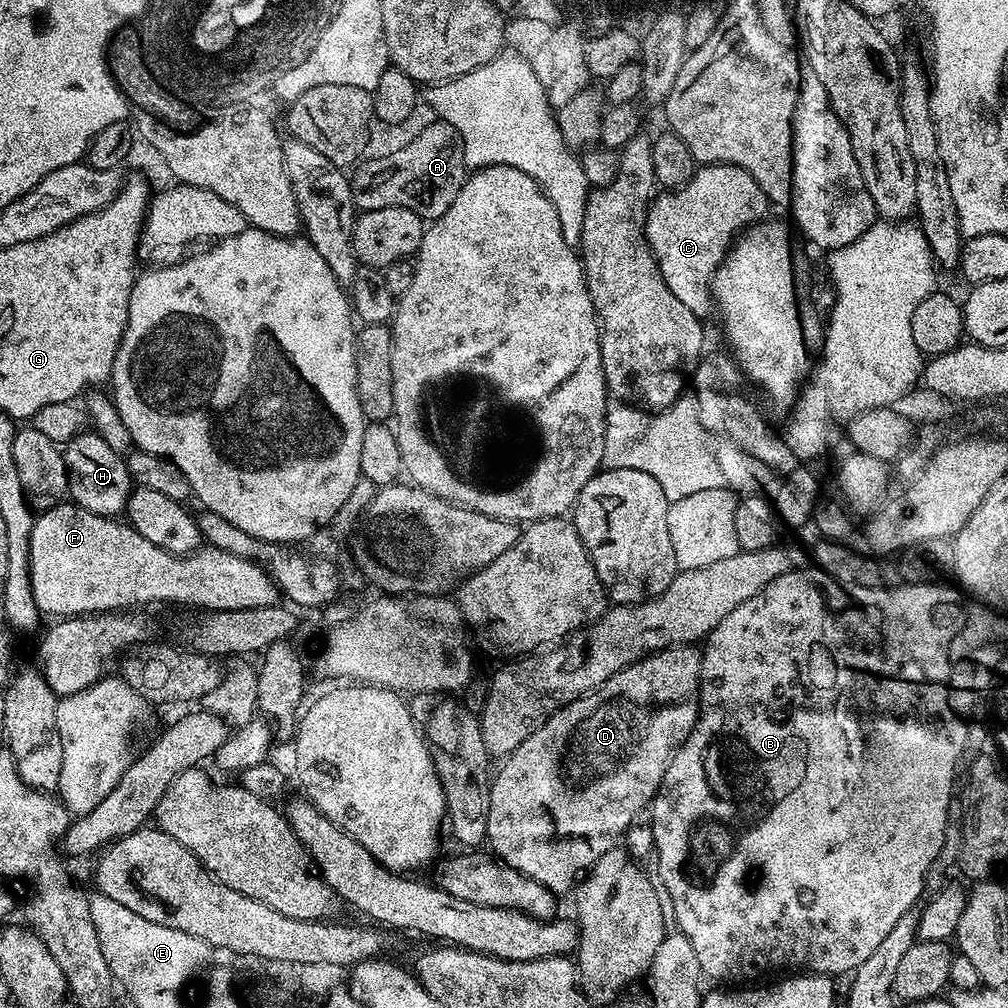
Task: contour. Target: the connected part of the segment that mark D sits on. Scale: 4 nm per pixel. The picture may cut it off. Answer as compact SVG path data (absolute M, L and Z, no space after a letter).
M679 644L677 648L663 648L660 652L655 652L653 656L647 656L645 660L634 662L626 666L614 678L610 678L593 692L587 692L584 696L579 696L574 702L570 702L565 708L559 708L553 716L518 750L514 750L508 756L503 757L500 769L495 769L491 777L492 789L490 790L490 818L488 819L487 843L492 843L491 851L505 864L510 865L514 870L534 878L534 882L542 882L551 892L563 894L571 893L577 887L578 881L587 873L593 864L602 858L611 848L617 847L624 839L624 833L629 831L639 812L645 811L656 799L656 793L660 791L660 783L664 780L664 775L668 769L668 764L672 760L672 754L684 743L688 735L692 733L692 727L696 725L696 719L700 717L700 657L701 649L696 646Z

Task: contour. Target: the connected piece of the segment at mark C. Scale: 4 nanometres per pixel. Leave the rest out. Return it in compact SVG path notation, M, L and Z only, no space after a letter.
M705 164L693 171L684 187L661 191L649 203L644 219L644 233L658 262L658 270L662 270L662 282L666 282L674 298L678 298L678 302L684 303L688 309L694 310L696 316L711 317L714 312L712 275L728 255L736 237L741 235L745 228L761 223L769 215L768 208L770 209L770 201L762 186L754 182L750 173L733 164Z

